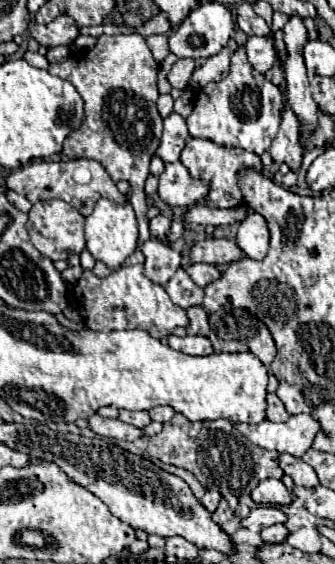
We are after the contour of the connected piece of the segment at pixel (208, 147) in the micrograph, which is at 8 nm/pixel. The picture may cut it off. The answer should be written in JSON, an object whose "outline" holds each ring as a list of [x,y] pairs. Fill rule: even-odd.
{"outline":[[[188,138],[186,148],[182,150],[180,162],[188,168],[192,178],[202,178],[202,180],[210,182],[212,190],[206,198],[210,208],[236,208],[236,206],[240,206],[242,194],[240,194],[240,188],[236,184],[238,172],[244,166],[254,166],[256,170],[262,170],[262,162],[256,154],[250,154],[242,148],[226,148],[226,146],[220,146],[212,140],[206,140],[206,138]]]}

